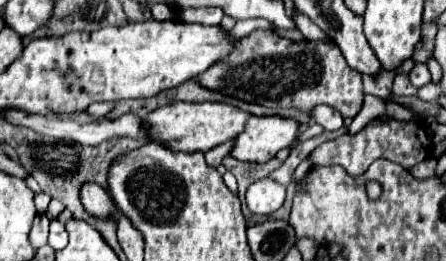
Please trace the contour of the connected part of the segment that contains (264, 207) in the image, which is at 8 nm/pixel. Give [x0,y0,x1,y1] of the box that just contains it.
[247,178,285,216]

